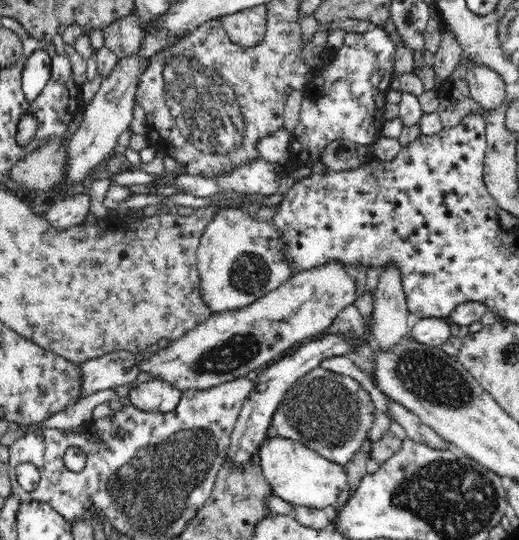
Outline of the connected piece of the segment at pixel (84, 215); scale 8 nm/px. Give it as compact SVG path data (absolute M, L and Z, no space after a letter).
M79 191L68 194L64 200L46 207L44 217L55 232L64 232L63 230L80 225L89 218L89 213L90 196L84 191Z

